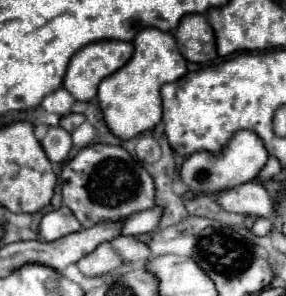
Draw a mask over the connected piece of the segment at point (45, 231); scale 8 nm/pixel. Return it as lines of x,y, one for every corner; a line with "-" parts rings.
66,206
44,214
44,218
40,222
40,238
46,240
46,242
54,242
62,236
74,234
74,232
80,232
80,230
82,230
82,226
78,224
74,214

